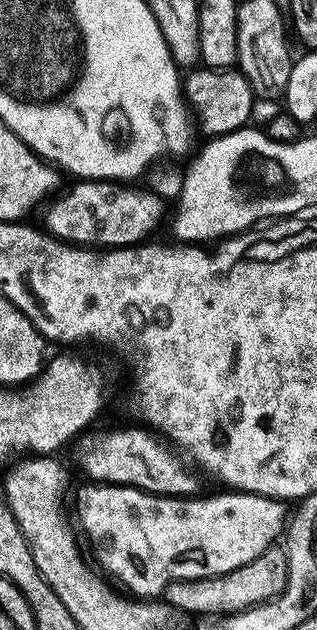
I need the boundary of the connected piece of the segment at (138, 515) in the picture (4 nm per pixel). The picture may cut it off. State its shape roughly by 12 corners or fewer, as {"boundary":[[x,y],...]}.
{"boundary":[[86,484],[79,529],[131,597],[226,576],[285,537],[275,498]]}

